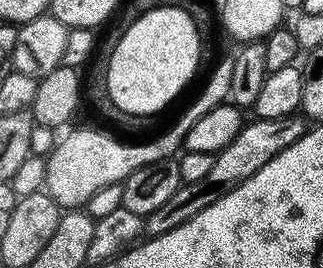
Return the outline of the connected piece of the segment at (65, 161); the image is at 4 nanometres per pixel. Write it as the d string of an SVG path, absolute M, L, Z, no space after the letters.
M226 58L226 60L222 61L220 65L217 66L216 69L212 72L212 77L209 78L208 81L204 84L204 89L201 90L200 93L197 94L196 97L193 98L192 104L188 104L184 109L181 110L180 113L176 116L176 121L173 122L172 125L169 126L168 129L165 130L161 136L153 135L151 138L153 140L148 140L145 144L127 144L124 140L119 140L116 136L111 136L108 132L99 132L96 128L76 128L72 133L69 134L68 137L61 139L59 143L57 143L56 147L52 149L51 152L48 153L46 159L48 161L48 169L46 170L46 178L44 179L44 183L46 185L46 191L49 196L52 196L56 199L56 203L60 205L61 209L64 210L80 210L87 205L88 200L90 198L94 198L94 194L98 194L98 190L102 190L106 186L114 186L115 184L123 184L124 179L130 174L134 174L134 170L138 170L142 166L146 166L150 162L158 162L159 160L167 160L169 158L175 157L177 153L181 151L184 139L186 138L186 134L190 134L190 126L194 126L194 122L198 122L198 118L202 118L202 114L210 114L210 110L214 110L217 108L219 104L225 103L229 99L230 96L230 78L232 77L232 60Z

